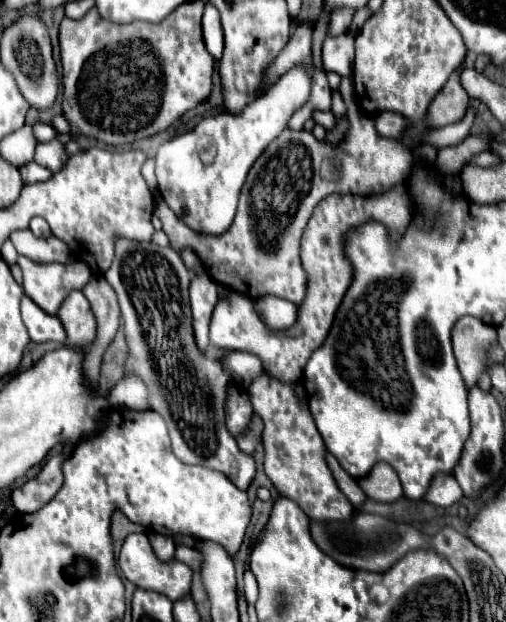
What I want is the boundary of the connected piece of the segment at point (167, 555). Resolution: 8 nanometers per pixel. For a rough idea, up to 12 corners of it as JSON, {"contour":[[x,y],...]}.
{"contour":[[150,533],[151,546],[161,561],[175,556],[173,537]]}

